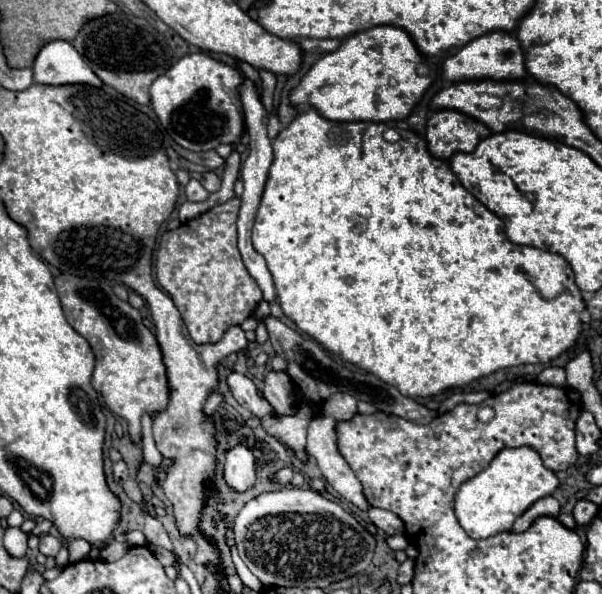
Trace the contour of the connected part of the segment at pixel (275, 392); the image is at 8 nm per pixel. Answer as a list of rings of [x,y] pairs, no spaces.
[[[269,370],[263,382],[263,396],[273,404],[277,414],[293,414],[293,382],[287,372]]]

